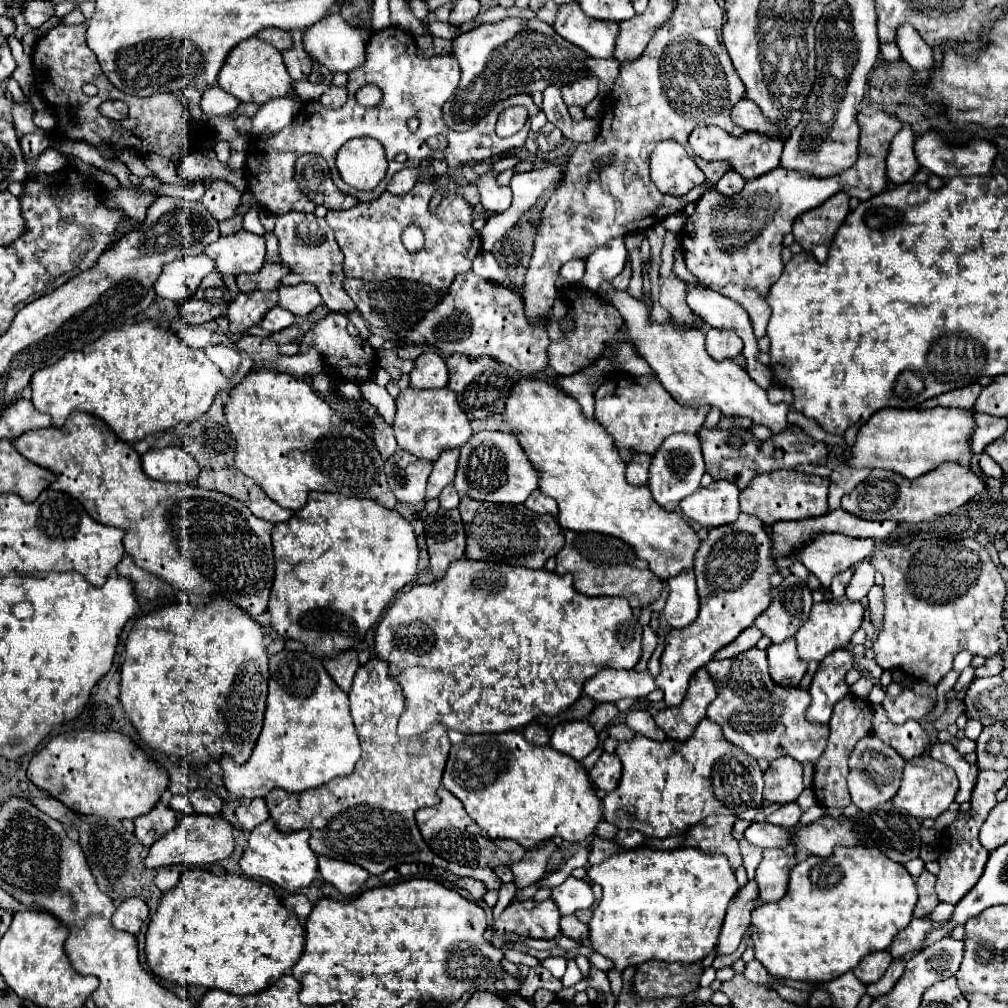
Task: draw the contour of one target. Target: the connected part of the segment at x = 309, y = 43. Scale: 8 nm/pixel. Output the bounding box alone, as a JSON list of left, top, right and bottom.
[302,14,370,72]

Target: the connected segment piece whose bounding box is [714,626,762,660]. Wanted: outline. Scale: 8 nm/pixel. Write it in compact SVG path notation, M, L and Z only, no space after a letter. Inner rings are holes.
M750 626L750 628L746 628L734 642L730 642L730 644L726 644L722 650L718 650L718 652L714 654L714 660L732 658L732 656L736 656L736 654L740 654L740 652L744 652L744 650L750 650L750 648L756 646L756 642L758 642L760 638L762 638L762 632L760 632L758 628L754 628L754 626Z

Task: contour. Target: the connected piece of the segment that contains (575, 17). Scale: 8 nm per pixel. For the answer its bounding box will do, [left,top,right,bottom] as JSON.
[554,2,618,58]

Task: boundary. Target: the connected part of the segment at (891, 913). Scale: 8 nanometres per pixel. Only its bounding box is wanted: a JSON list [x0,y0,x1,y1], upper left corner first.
[750,848,918,982]

